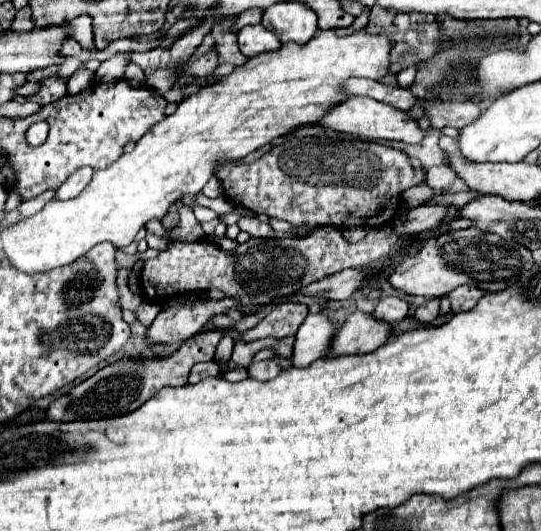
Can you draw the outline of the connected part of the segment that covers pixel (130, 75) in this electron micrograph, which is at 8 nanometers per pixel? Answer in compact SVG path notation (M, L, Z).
M130 63L130 69L126 71L126 77L124 77L132 87L142 87L144 85L144 81L146 81L146 75L144 75L144 71L138 67L138 65L134 65L134 63Z

